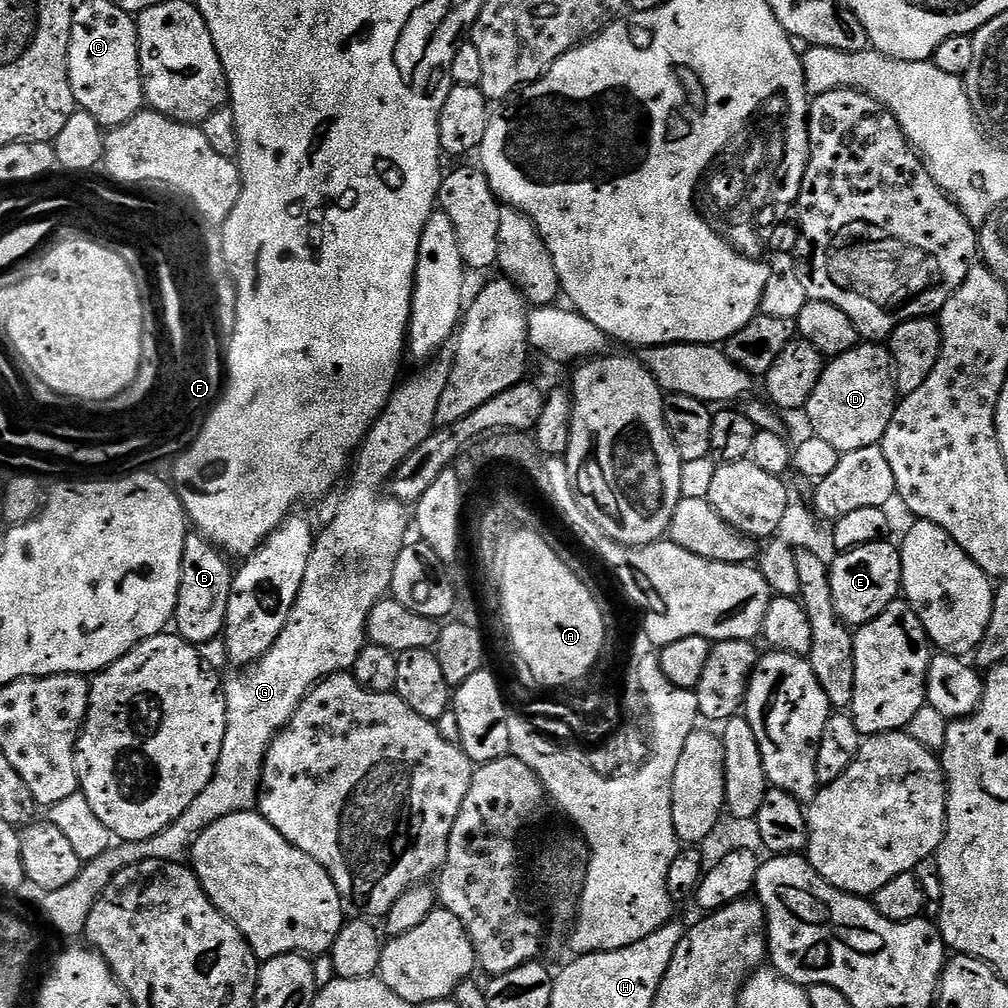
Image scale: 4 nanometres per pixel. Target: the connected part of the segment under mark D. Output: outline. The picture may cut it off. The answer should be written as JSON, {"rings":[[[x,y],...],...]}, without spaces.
{"rings":[[[860,342],[855,348],[831,357],[825,363],[822,378],[818,378],[818,386],[814,386],[814,394],[810,394],[806,405],[808,424],[812,427],[809,429],[811,435],[822,438],[822,442],[830,442],[830,446],[842,454],[850,450],[862,450],[862,446],[874,446],[883,441],[886,426],[890,426],[890,418],[897,403],[896,374],[891,351],[880,342]]]}

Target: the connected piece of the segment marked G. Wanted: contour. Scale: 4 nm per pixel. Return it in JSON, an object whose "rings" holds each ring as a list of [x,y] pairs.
{"rings":[[[428,362],[423,365],[424,368],[421,370],[417,376],[412,376],[408,381],[405,379],[403,383],[397,387],[396,391],[393,392],[392,396],[388,399],[388,404],[382,410],[382,414],[378,419],[372,424],[372,429],[368,431],[368,436],[365,438],[364,443],[360,445],[358,451],[354,456],[354,468],[356,464],[356,473],[353,474],[352,480],[353,484],[349,486],[348,493],[344,496],[344,501],[342,501],[341,496],[338,494],[339,491],[333,490],[327,495],[320,498],[317,503],[318,510],[316,512],[318,518],[316,517],[317,523],[319,522],[325,526],[324,529],[319,529],[318,535],[315,537],[314,543],[312,545],[312,553],[310,554],[310,566],[306,566],[306,578],[302,578],[302,590],[298,590],[298,598],[294,602],[294,606],[290,610],[290,618],[286,622],[286,626],[282,630],[282,634],[278,634],[278,638],[274,642],[274,646],[270,646],[270,650],[263,656],[262,659],[255,661],[251,666],[245,667],[237,676],[232,676],[223,681],[224,686],[224,697],[226,698],[226,738],[222,738],[222,754],[218,754],[218,766],[214,770],[214,778],[210,778],[210,783],[206,786],[206,790],[202,790],[202,794],[198,794],[198,798],[194,798],[194,802],[190,802],[190,806],[186,806],[186,810],[176,821],[170,826],[166,826],[166,830],[162,830],[158,834],[154,834],[154,838],[149,840],[143,840],[142,842],[130,842],[129,844],[120,842],[115,846],[117,848],[108,848],[111,844],[114,844],[114,837],[110,830],[106,830],[106,825],[97,818],[94,814],[94,809],[90,806],[90,802],[86,802],[86,798],[82,793],[76,791],[74,794],[70,794],[70,798],[62,798],[62,802],[51,805],[47,809],[48,814],[46,814],[46,820],[52,823],[54,826],[58,826],[64,837],[67,837],[67,841],[71,843],[71,847],[78,854],[78,858],[83,862],[87,862],[83,865],[81,872],[68,886],[63,886],[60,890],[54,890],[53,892],[43,893],[42,899],[44,899],[44,916],[46,919],[52,923],[52,928],[56,932],[61,932],[64,936],[78,936],[78,938],[84,936],[84,927],[86,922],[90,918],[90,910],[94,910],[94,906],[98,901],[104,896],[104,891],[106,886],[110,886],[110,882],[122,871],[124,868],[129,868],[134,866],[138,862],[143,860],[161,860],[162,862],[174,862],[175,864],[187,861],[189,859],[192,844],[194,841],[203,834],[208,827],[214,822],[218,822],[222,818],[226,818],[230,814],[238,814],[239,812],[250,812],[257,807],[260,798],[260,779],[262,778],[262,766],[264,765],[264,759],[268,753],[268,748],[272,745],[272,740],[275,736],[279,735],[283,731],[284,727],[290,722],[292,715],[298,706],[302,702],[302,698],[306,698],[306,694],[310,691],[313,686],[320,680],[323,680],[326,676],[333,676],[336,672],[346,672],[351,670],[354,666],[354,662],[358,658],[358,654],[364,648],[366,643],[366,633],[368,630],[368,612],[374,608],[376,603],[382,599],[385,599],[389,595],[392,586],[392,575],[394,574],[394,562],[398,558],[398,554],[403,550],[406,541],[409,539],[408,528],[410,532],[410,512],[409,509],[401,502],[401,500],[396,499],[395,496],[389,494],[387,491],[384,492],[380,487],[387,485],[392,479],[392,475],[398,470],[398,466],[402,466],[404,459],[409,456],[414,450],[418,450],[418,446],[422,446],[422,442],[426,442],[426,438],[430,438],[430,434],[435,432],[438,425],[436,423],[436,415],[438,414],[438,402],[442,399],[442,390],[446,390],[446,382],[448,381],[448,369],[449,365],[436,364],[437,362]]]}

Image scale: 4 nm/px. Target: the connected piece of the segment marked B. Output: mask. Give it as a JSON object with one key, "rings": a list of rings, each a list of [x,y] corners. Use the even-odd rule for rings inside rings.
{"rings":[[[189,534],[182,550],[182,578],[178,586],[178,602],[174,617],[175,635],[186,642],[205,646],[211,640],[219,641],[226,622],[226,606],[230,602],[230,586],[234,575],[229,557],[215,544],[199,534]]]}

